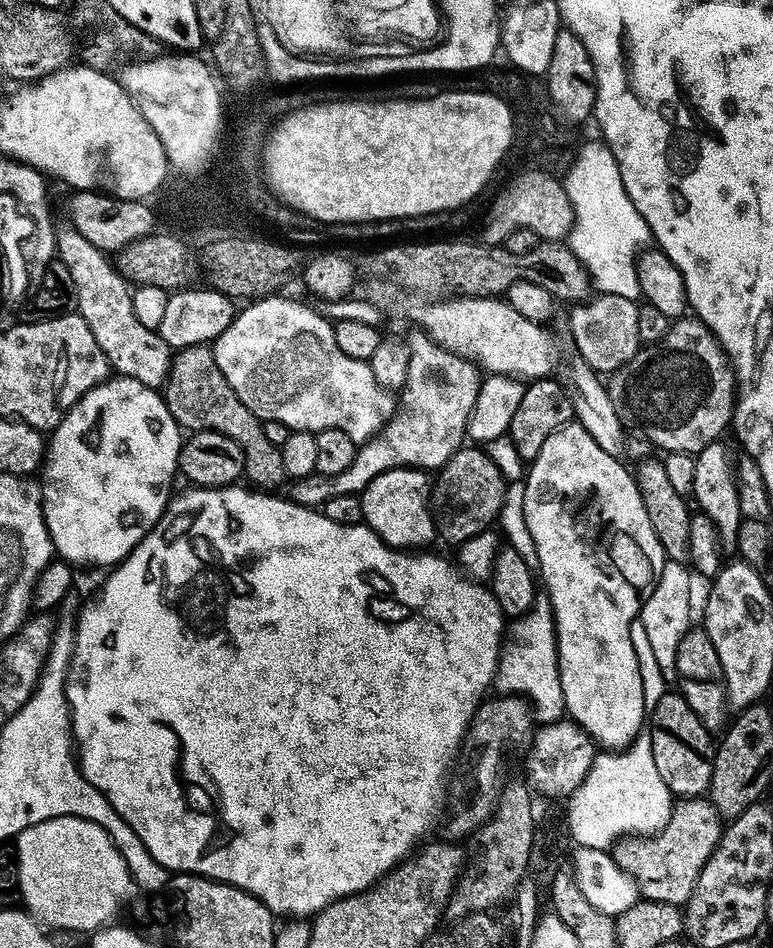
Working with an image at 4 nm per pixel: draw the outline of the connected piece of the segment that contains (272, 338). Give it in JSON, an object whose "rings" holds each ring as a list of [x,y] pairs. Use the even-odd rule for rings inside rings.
{"rings":[[[283,295],[269,296],[249,303],[236,320],[214,342],[218,370],[226,374],[226,382],[242,398],[242,402],[259,420],[282,422],[293,432],[325,432],[337,428],[342,434],[354,438],[358,446],[375,440],[398,411],[398,400],[391,391],[374,378],[369,362],[346,358],[334,342],[333,321],[325,320],[315,307],[307,308],[296,300],[283,300]]]}

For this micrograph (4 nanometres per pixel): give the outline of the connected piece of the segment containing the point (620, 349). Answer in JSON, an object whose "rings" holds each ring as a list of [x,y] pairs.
{"rings":[[[603,294],[575,305],[571,309],[572,340],[576,343],[578,356],[599,374],[611,374],[629,364],[642,347],[639,338],[640,310],[641,305],[637,301]]]}

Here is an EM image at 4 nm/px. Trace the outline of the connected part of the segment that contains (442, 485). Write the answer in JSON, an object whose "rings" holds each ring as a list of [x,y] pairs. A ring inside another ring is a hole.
{"rings":[[[483,447],[461,448],[458,454],[454,454],[454,458],[450,458],[445,468],[439,469],[434,480],[432,514],[436,517],[439,539],[461,546],[489,531],[493,527],[492,523],[504,512],[508,488],[510,481],[502,474],[502,470],[498,470],[498,466],[494,466]]]}

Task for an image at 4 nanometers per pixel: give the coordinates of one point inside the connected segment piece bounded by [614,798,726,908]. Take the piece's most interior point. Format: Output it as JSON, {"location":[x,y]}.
{"location":[666,867]}

